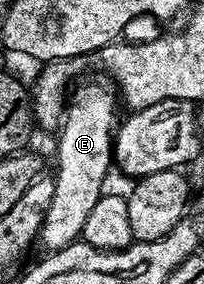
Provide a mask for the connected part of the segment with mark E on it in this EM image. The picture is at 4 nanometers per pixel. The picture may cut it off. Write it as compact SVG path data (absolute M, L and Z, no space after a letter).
M87 81L84 85L78 85L76 84L70 90L63 119L57 130L57 136L59 136L59 170L53 174L55 190L51 200L47 202L47 208L43 211L43 226L39 228L37 234L38 244L40 246L43 244L44 250L47 251L63 249L66 245L80 240L89 211L93 211L97 199L102 197L105 192L103 180L106 179L107 172L113 169L115 134L121 121L121 113L115 110L115 101L117 105L116 90L110 84L107 84L108 86L102 85L99 81Z

